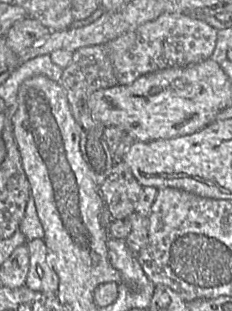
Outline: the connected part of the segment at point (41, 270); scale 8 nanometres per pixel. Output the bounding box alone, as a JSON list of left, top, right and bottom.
[25,239,59,292]

